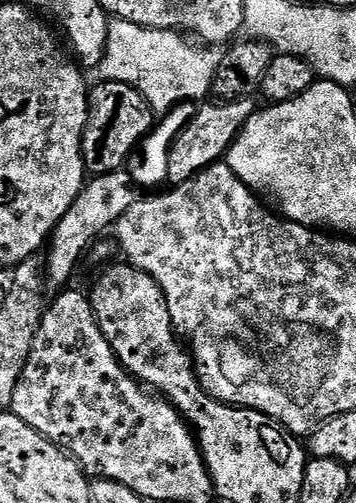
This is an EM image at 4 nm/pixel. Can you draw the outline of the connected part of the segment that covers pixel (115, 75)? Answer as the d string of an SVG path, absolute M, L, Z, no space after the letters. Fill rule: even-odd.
M113 19L108 26L106 50L98 72L104 80L129 84L144 95L154 113L161 114L170 111L183 100L200 102L209 95L210 78L216 73L218 59L217 53L212 52L215 51L197 46L179 32Z

